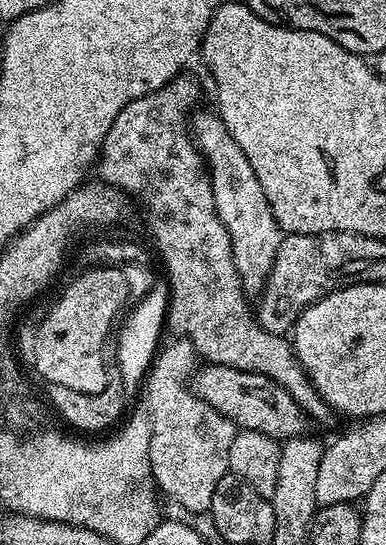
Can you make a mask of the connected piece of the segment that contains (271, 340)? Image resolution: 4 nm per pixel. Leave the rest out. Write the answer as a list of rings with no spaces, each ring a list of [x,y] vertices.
[[[180,75],[174,77],[165,87],[133,99],[121,110],[117,119],[113,119],[113,127],[109,127],[105,135],[97,158],[98,180],[104,185],[112,185],[124,197],[134,204],[136,201],[143,208],[143,221],[163,256],[164,267],[167,268],[169,300],[166,328],[170,332],[172,329],[176,338],[190,341],[196,354],[204,362],[265,375],[273,379],[273,383],[285,387],[285,391],[293,395],[295,402],[303,408],[312,422],[327,421],[333,417],[333,410],[323,401],[317,387],[297,359],[294,344],[286,336],[278,337],[262,329],[255,320],[252,308],[249,305],[247,307],[249,297],[243,292],[243,284],[233,263],[229,231],[217,215],[211,178],[199,146],[189,132],[187,109],[196,108],[194,105],[198,97],[198,87],[187,75]]]

